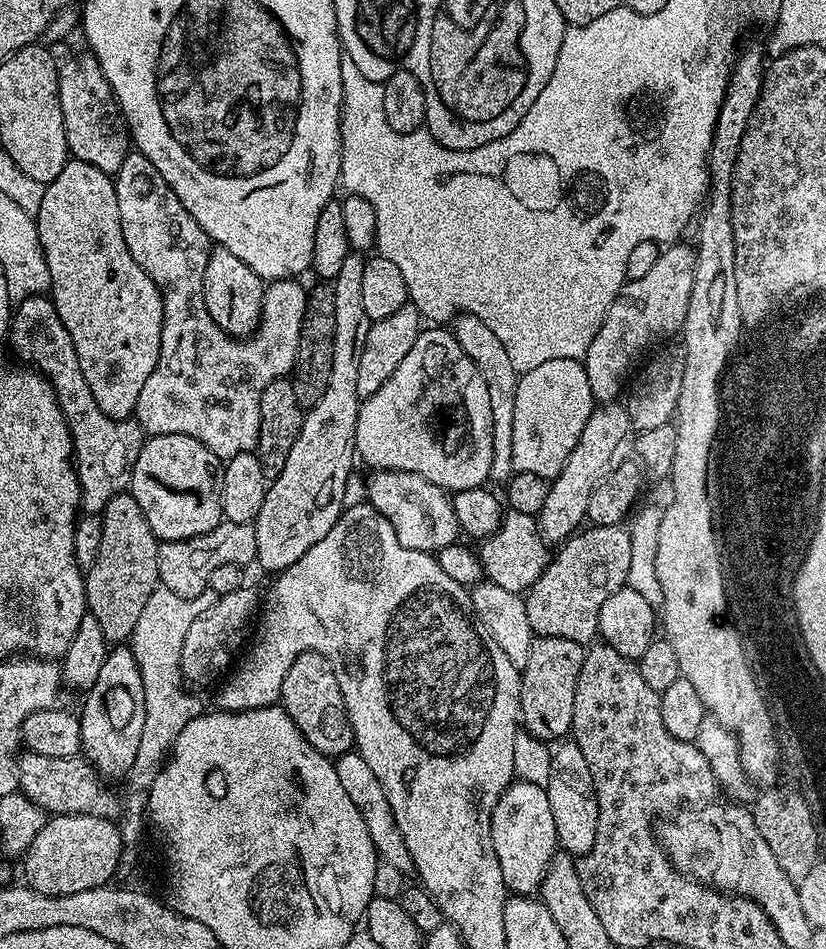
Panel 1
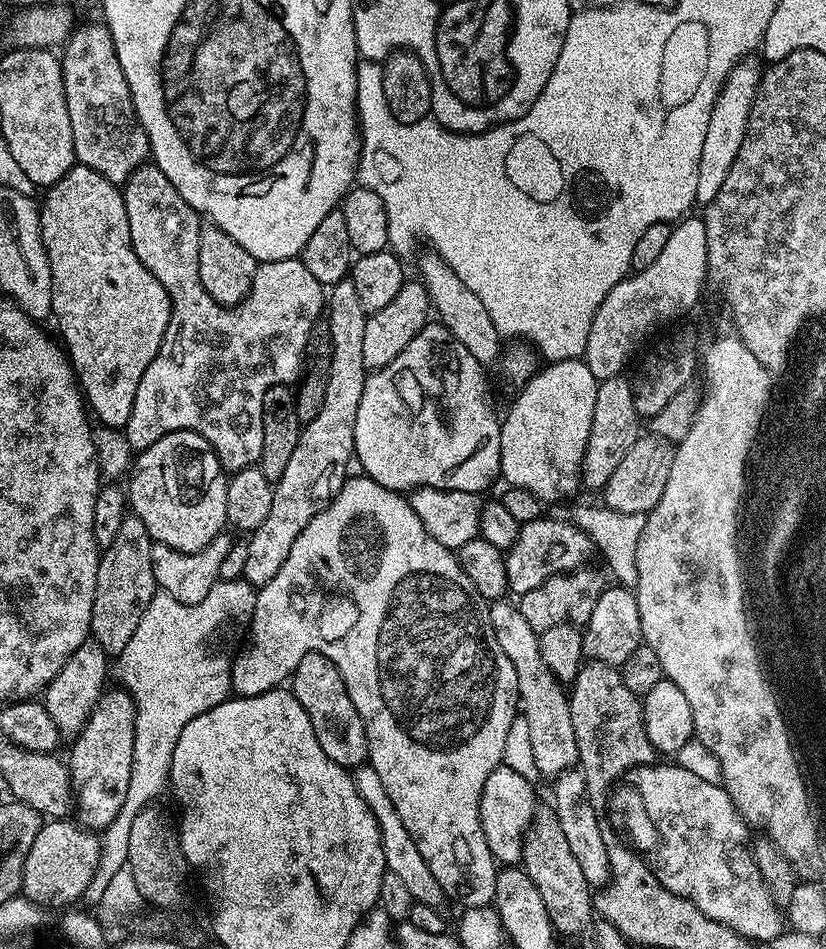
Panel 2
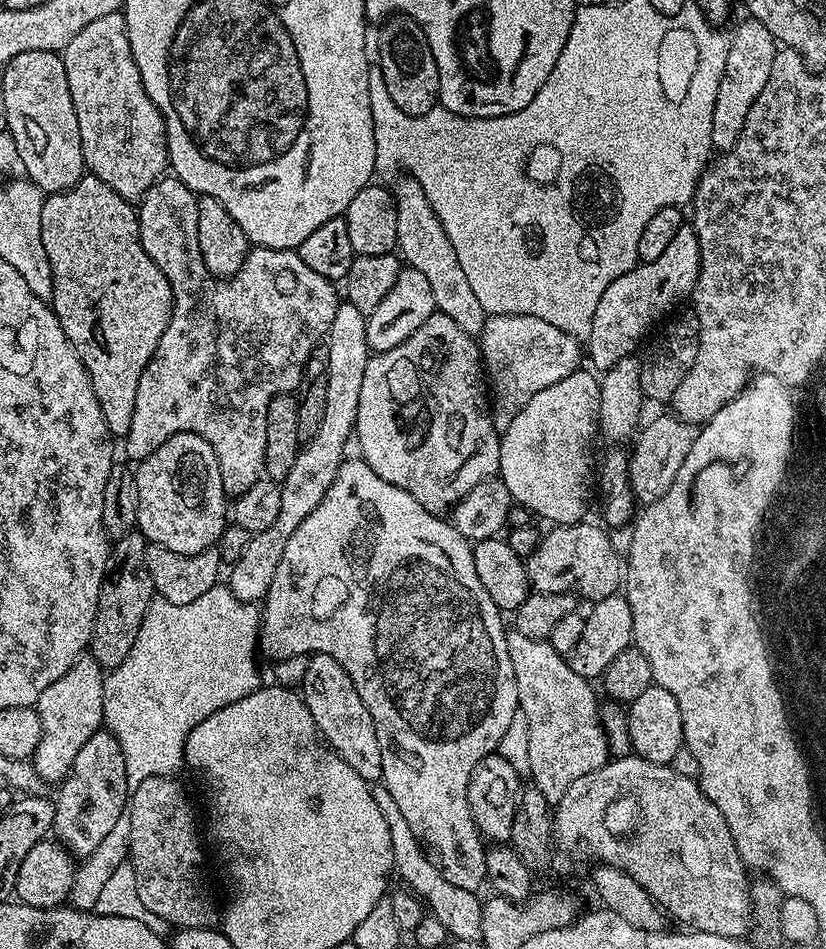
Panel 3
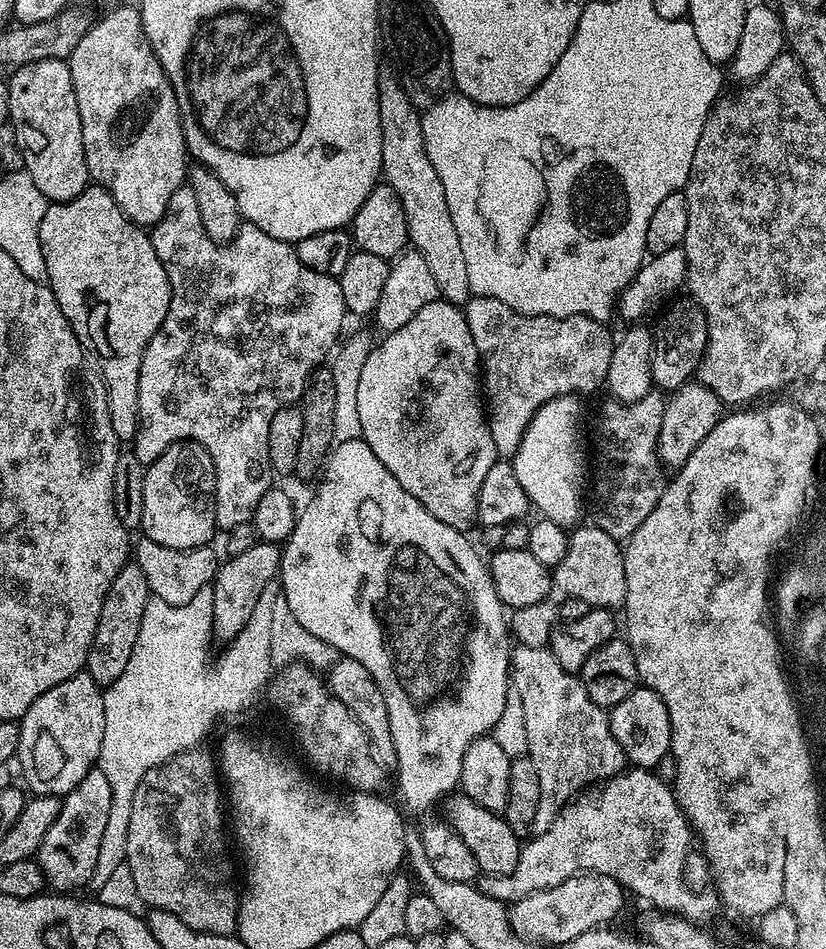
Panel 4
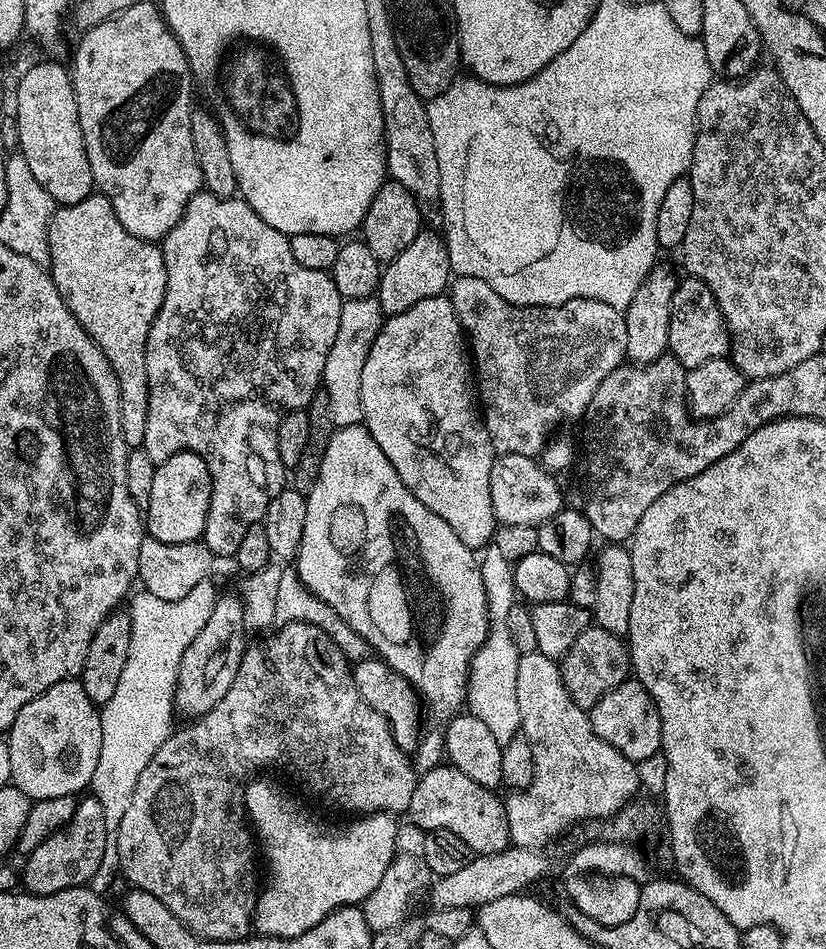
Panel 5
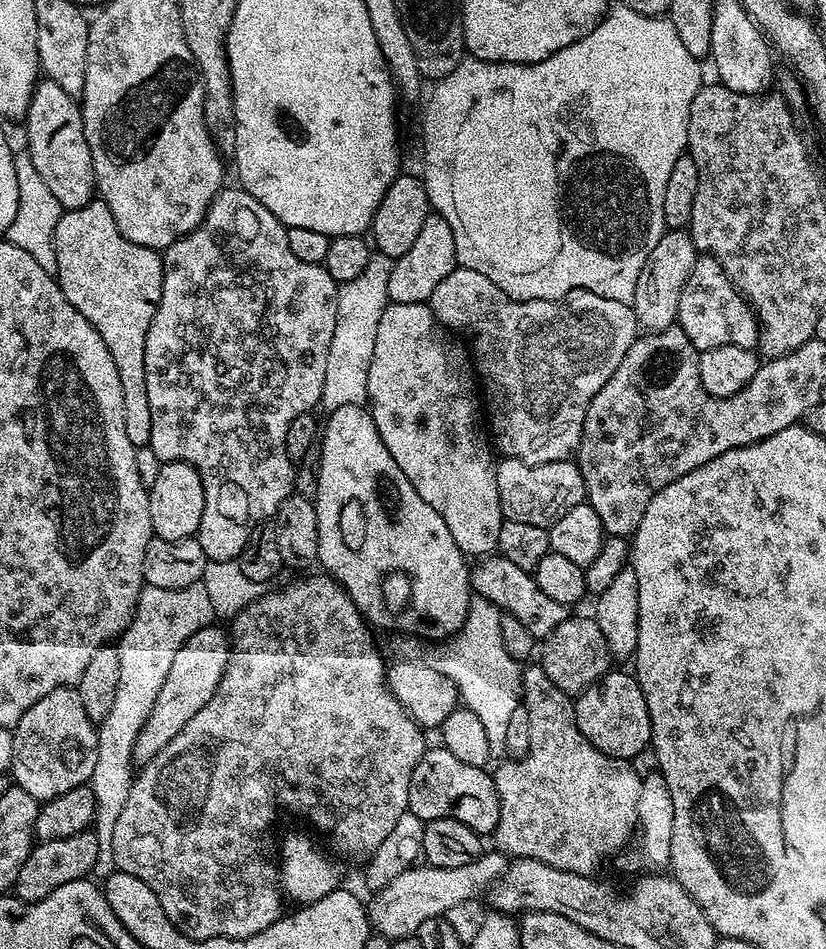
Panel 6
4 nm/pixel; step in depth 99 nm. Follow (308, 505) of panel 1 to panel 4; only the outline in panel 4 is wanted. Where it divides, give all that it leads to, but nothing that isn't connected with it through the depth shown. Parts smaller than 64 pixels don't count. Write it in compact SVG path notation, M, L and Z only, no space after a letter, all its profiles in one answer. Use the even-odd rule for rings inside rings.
M258 542L250 546L250 550L237 556L228 556L217 567L216 576L211 582L212 597L214 598L214 622L212 630L217 641L229 642L235 639L239 631L250 619L254 612L258 598L266 584L277 579L280 570L280 554L282 548L279 544Z

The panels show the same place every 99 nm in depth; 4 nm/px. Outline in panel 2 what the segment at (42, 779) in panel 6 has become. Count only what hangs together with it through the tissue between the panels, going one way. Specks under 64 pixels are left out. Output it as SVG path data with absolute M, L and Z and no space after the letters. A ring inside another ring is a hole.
M89 638L74 650L74 654L70 654L66 666L62 666L62 670L58 670L56 677L48 683L42 693L42 703L50 718L54 718L54 726L58 726L61 737L75 738L82 726L86 726L100 695L106 691L104 679L107 676L110 676L110 657L96 640Z

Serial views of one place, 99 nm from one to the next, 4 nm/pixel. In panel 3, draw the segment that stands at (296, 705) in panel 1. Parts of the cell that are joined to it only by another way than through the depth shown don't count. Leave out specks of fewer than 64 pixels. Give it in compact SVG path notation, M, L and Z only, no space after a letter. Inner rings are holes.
M330 654L309 655L306 663L302 695L310 710L310 718L316 723L317 733L333 752L338 753L342 762L358 770L364 780L379 781L382 777L382 746L378 746L376 723L370 718L370 710L366 710L366 702L362 702L358 690L354 690L350 674L346 674Z

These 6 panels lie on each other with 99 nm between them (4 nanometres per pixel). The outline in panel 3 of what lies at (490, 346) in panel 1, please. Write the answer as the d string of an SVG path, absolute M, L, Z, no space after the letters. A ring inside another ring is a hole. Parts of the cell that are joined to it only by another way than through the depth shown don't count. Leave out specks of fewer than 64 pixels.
M411 178L400 180L394 187L396 209L398 210L398 242L396 247L403 263L409 268L419 270L430 282L430 291L434 294L436 311L454 318L454 326L474 338L484 329L486 313L478 303L478 297L462 270L460 256L454 254L452 240L446 238L446 230L436 217L436 210L430 206L428 193L422 190L420 183Z

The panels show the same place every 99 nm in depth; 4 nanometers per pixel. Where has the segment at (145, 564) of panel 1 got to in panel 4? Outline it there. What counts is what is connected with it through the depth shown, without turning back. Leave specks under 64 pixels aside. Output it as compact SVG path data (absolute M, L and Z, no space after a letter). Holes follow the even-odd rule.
M135 562L124 564L122 570L118 570L118 578L110 582L110 590L106 590L102 614L98 614L98 626L94 630L94 638L88 651L86 670L101 690L107 690L111 684L118 682L122 670L126 670L126 665L130 662L130 653L134 651L134 642L138 638L138 630L142 626L142 614L146 614L149 599L150 593L142 570Z

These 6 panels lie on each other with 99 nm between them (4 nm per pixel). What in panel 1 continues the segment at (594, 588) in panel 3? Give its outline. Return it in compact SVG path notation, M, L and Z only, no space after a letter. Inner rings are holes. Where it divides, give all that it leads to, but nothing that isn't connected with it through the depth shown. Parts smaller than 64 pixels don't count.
M508 510L505 511L500 529L479 541L478 555L487 583L524 594L546 570L550 559L550 545L540 534L537 517Z

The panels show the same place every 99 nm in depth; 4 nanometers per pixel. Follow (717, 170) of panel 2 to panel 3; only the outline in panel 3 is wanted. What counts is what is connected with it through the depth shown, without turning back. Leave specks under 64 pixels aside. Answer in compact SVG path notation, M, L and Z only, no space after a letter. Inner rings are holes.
M751 18L733 30L728 43L726 66L723 67L722 80L718 86L718 98L714 102L714 115L711 122L711 142L713 149L728 151L736 144L744 129L750 106L762 92L773 72L774 58L778 44L760 21Z

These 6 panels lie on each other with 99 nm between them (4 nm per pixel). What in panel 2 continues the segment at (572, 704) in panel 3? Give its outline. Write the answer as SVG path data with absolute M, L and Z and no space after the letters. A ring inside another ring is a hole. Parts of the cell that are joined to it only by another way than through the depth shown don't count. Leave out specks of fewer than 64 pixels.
M505 598L489 603L490 626L494 630L494 638L498 638L498 646L502 646L502 654L510 658L514 674L518 674L519 707L526 722L530 722L534 762L538 765L541 777L555 778L569 771L578 760L578 742L574 738L574 722L570 718L569 693L543 662L539 652L539 635L530 622L526 622L520 607L510 601Z

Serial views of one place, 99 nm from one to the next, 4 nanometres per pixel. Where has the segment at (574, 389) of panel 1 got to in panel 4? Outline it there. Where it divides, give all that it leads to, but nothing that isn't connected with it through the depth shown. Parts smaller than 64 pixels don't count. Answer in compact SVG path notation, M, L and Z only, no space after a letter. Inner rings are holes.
M573 394L546 402L526 426L520 445L510 457L514 478L518 478L518 486L528 496L529 505L535 511L537 508L543 519L558 522L565 530L579 525L580 515L586 512L585 501L583 504L580 499L586 496L590 460L584 457L584 432L580 429L584 412L580 400L579 395Z

